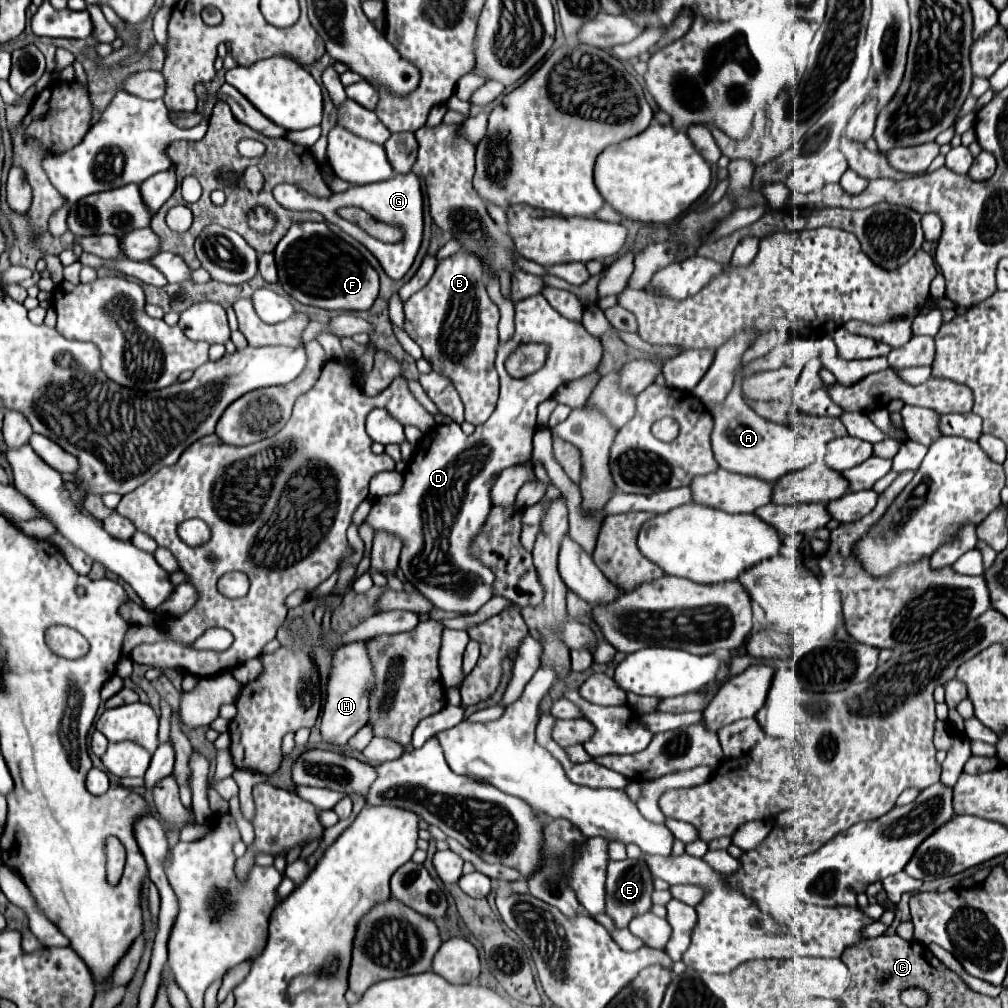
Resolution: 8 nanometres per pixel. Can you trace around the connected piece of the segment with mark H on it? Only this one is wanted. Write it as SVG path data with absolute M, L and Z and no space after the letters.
M366 640L340 646L332 658L332 668L326 682L326 702L324 702L322 724L320 724L322 740L326 744L344 746L368 722L368 712L370 712L368 698L374 686L376 686L376 678L372 674L372 662L368 658Z

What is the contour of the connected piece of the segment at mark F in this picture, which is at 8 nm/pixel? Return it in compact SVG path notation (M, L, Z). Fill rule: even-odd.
M300 222L294 224L274 250L278 266L278 282L300 304L324 310L368 310L380 290L378 274L368 262L358 262L358 252L338 240L326 224Z

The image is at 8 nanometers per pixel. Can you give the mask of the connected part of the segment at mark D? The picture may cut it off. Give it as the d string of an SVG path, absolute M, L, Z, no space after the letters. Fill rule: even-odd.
M542 294L530 296L526 300L516 302L516 332L514 336L498 346L498 356L496 356L496 370L500 374L500 398L496 404L496 410L492 416L486 420L486 424L476 426L474 434L466 436L462 428L456 422L450 424L438 424L430 432L426 432L420 442L416 444L416 454L412 462L408 464L404 472L404 488L398 494L392 496L382 496L374 500L374 506L366 518L368 524L372 524L374 530L388 530L400 534L404 540L404 548L400 554L400 570L412 582L420 594L424 594L434 606L454 612L454 614L476 614L492 596L492 584L494 584L494 574L490 568L486 568L470 550L474 544L476 536L480 534L490 510L492 510L492 500L490 500L490 488L496 482L496 476L514 464L524 464L532 458L532 436L536 432L536 408L540 402L548 400L554 396L558 386L582 378L590 374L596 364L602 360L602 344L598 338L586 332L582 322L568 320L560 316ZM526 342L536 342L536 344L546 344L548 346L548 356L544 366L524 378L512 378L504 362L506 358Z

